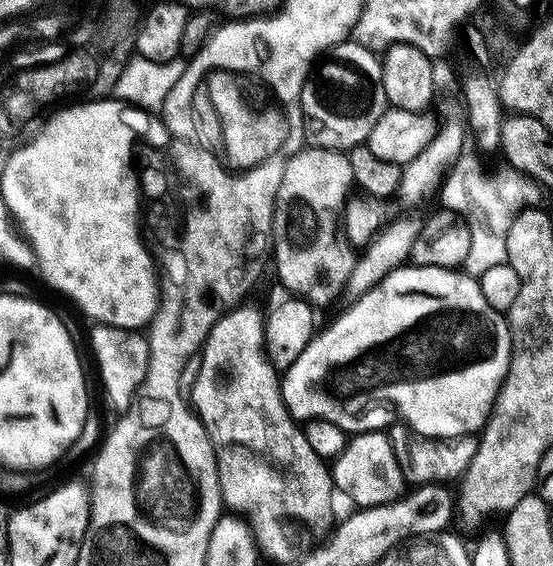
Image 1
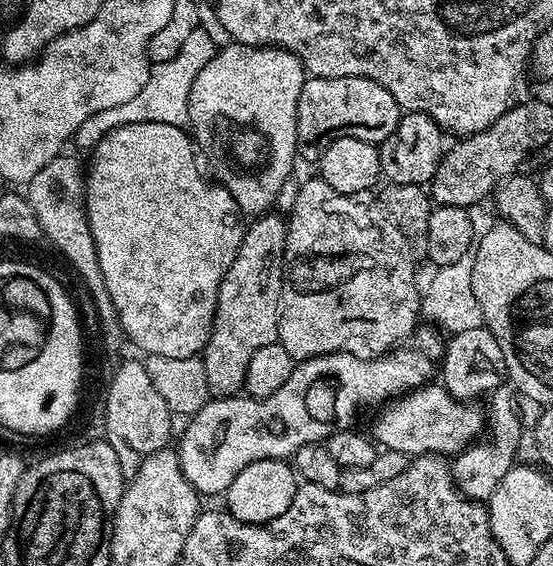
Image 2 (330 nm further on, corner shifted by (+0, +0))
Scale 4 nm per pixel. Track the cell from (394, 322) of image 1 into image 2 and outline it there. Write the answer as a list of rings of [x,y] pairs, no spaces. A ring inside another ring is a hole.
[[[417,327],[407,340],[397,344],[391,352],[385,352],[383,356],[372,356],[368,360],[355,356],[355,351],[352,350],[301,360],[293,367],[290,378],[282,382],[281,388],[261,400],[247,394],[209,399],[208,404],[202,406],[202,410],[194,413],[185,423],[188,425],[180,436],[178,455],[182,474],[186,474],[186,478],[201,497],[216,496],[219,492],[220,495],[227,493],[230,482],[234,482],[234,478],[238,478],[238,474],[242,474],[242,470],[246,470],[250,462],[288,460],[295,457],[296,451],[302,446],[319,444],[327,440],[331,432],[353,427],[357,423],[356,411],[359,408],[375,409],[413,390],[423,388],[437,375],[446,345],[445,337],[435,327],[427,327]]]

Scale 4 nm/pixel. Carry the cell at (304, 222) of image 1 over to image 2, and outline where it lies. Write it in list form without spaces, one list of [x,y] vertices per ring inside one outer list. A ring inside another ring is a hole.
[[[313,178],[308,180],[296,192],[296,201],[292,204],[292,213],[287,213],[286,223],[288,233],[284,243],[284,289],[280,291],[280,321],[278,322],[278,343],[290,354],[294,362],[309,360],[315,356],[325,356],[331,352],[342,352],[353,347],[355,340],[365,340],[368,343],[369,353],[372,356],[383,356],[385,352],[391,352],[397,344],[408,339],[418,327],[418,321],[422,316],[422,292],[416,289],[416,264],[412,246],[406,242],[397,228],[386,223],[382,215],[382,209],[377,197],[371,191],[359,192],[358,194],[338,194],[334,186],[330,186],[325,180]]]

